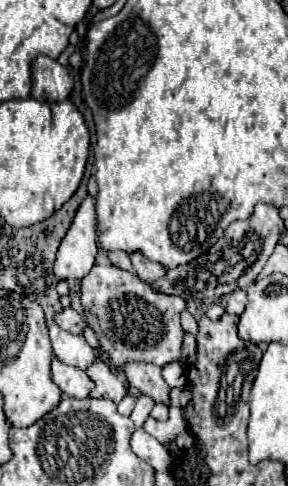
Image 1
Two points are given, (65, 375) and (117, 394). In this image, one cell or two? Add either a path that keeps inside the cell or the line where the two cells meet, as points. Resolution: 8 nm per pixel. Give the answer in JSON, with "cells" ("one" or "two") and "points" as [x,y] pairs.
{"cells":"two","points":[[86,371],[86,373],[89,375],[89,378],[91,378],[91,380],[95,382],[95,389],[90,393],[90,397]]}

